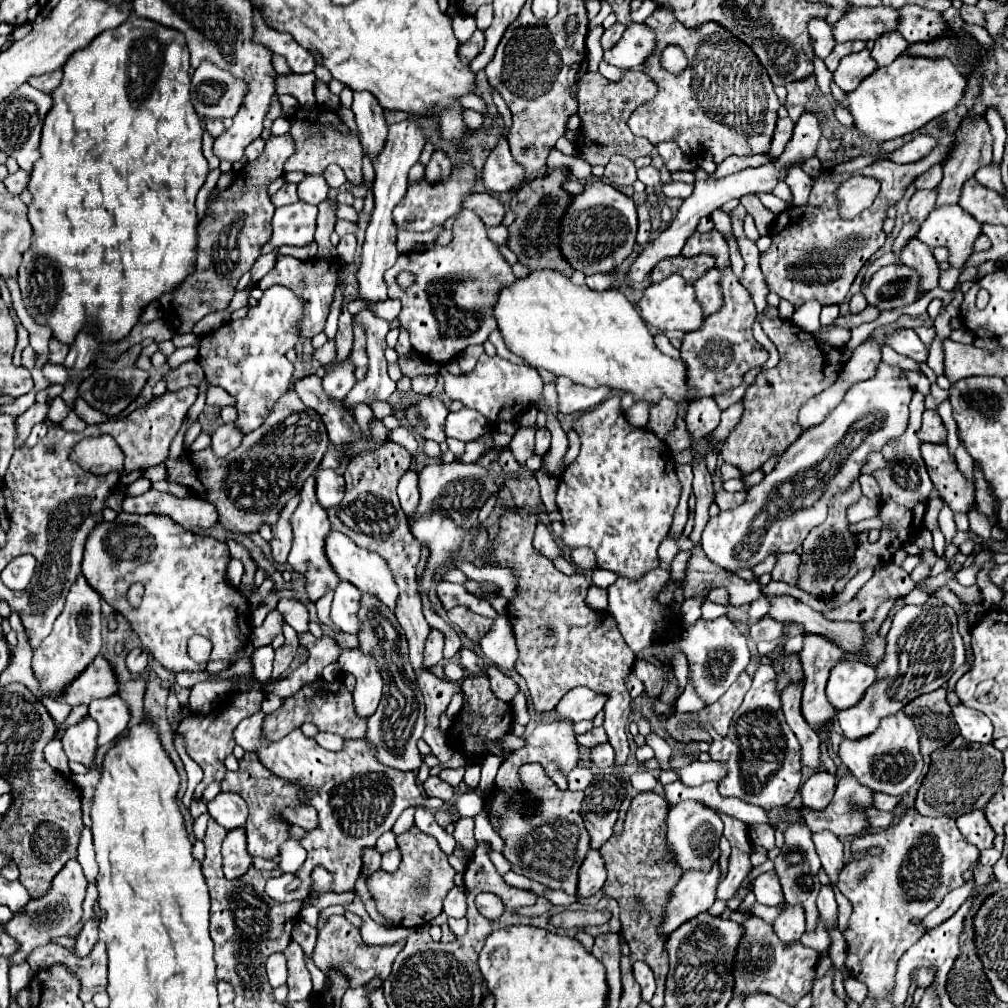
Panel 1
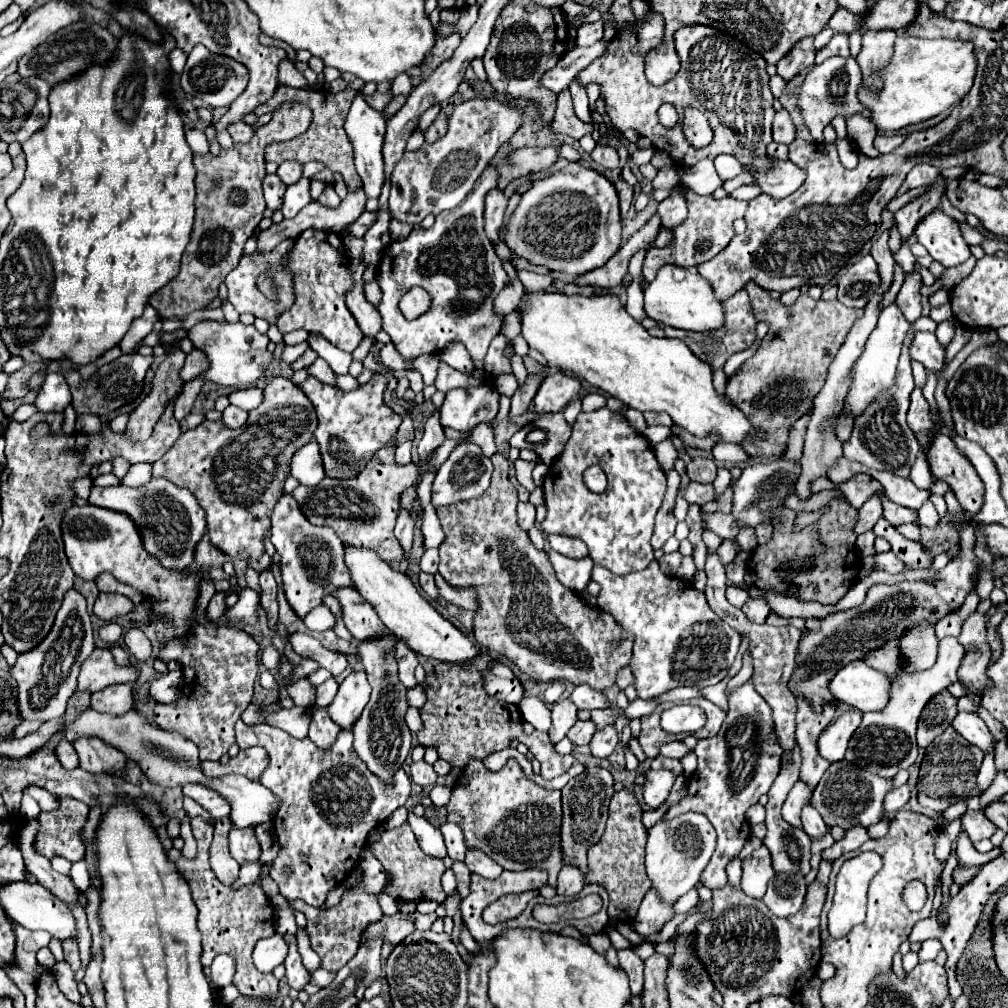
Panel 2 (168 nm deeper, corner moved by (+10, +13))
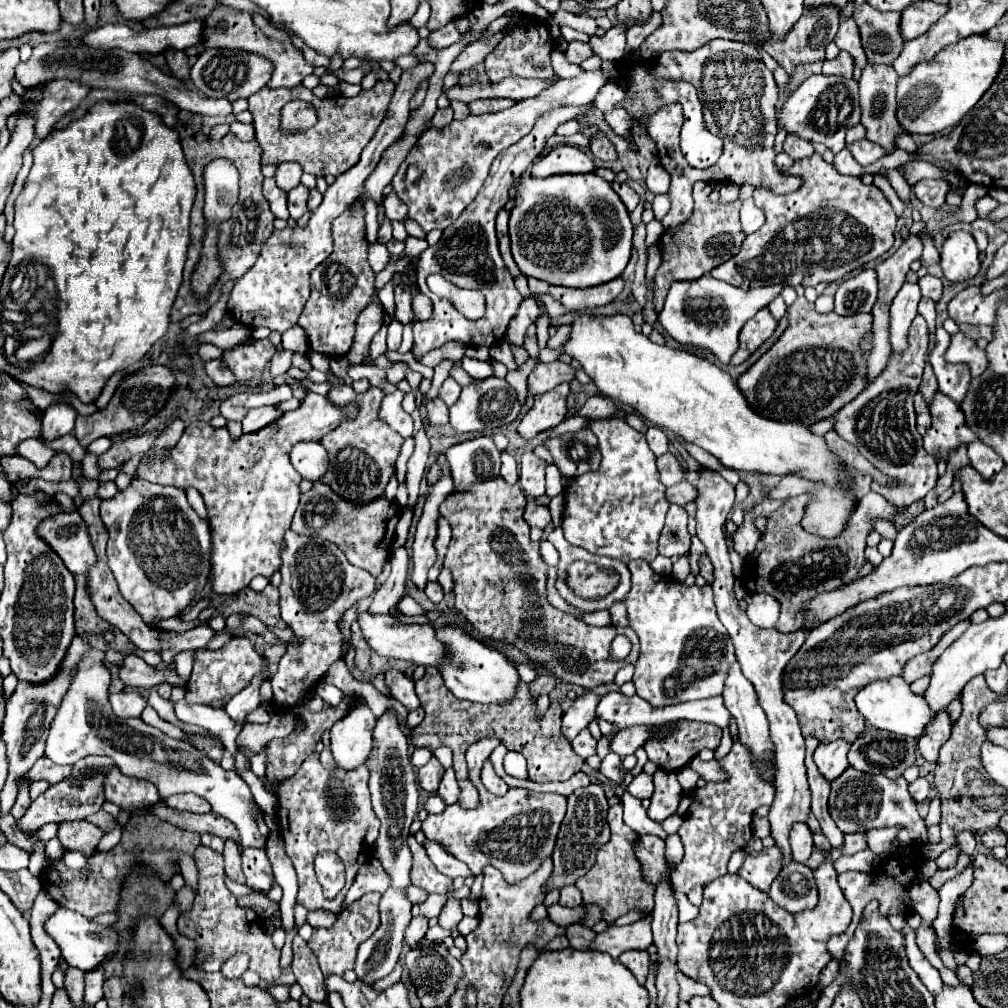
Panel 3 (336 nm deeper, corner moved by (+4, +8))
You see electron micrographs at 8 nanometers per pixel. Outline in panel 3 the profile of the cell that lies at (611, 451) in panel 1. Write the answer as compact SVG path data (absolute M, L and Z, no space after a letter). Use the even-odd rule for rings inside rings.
M596 419L590 423L590 429L598 437L598 445L602 451L602 463L598 471L586 473L582 477L568 479L566 485L566 515L564 515L564 537L570 545L582 547L590 553L596 555L608 555L620 561L652 561L658 551L658 537L664 527L664 517L668 511L668 501L664 495L664 485L658 479L658 469L656 469L656 457L650 451L646 437L638 431L634 431L624 419Z

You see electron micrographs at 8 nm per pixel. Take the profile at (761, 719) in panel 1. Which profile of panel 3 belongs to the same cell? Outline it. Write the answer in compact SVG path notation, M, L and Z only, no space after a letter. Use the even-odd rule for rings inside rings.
M734 741L732 751L720 761L720 765L728 771L728 781L720 783L720 809L712 803L704 803L700 795L700 803L692 815L692 829L696 831L698 839L682 839L686 847L686 857L680 865L674 867L674 875L670 881L676 891L688 893L696 885L708 885L710 881L726 875L726 865L734 851L744 849L744 845L752 839L752 815L760 805L772 805L776 789L762 781L756 771L756 765L750 761L750 753L740 741ZM716 819L716 821L714 821ZM716 823L716 825L714 825ZM690 847L690 851L688 851ZM690 855L690 857L688 857Z

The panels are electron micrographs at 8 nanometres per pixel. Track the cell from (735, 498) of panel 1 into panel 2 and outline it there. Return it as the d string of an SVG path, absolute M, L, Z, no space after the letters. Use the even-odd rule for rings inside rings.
M690 482L686 490L686 500L696 502L696 504L706 504L714 500L714 486L712 484L700 484L700 482Z

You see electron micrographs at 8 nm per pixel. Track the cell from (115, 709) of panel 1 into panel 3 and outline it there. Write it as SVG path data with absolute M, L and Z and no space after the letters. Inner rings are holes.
M140 691L114 693L110 695L110 703L112 703L114 715L118 717L140 717L146 707L146 699L142 697Z

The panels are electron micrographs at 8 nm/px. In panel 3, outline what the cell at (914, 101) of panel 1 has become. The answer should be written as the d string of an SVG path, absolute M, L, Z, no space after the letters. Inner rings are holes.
M974 35L940 51L934 59L918 63L910 75L898 79L898 121L910 133L940 133L956 127L980 101L1002 67L1004 43Z

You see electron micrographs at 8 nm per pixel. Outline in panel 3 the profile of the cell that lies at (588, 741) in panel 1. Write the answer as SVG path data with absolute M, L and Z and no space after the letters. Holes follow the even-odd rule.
M584 729L584 731L580 731L580 733L576 735L576 739L572 741L572 747L574 747L574 751L576 751L582 759L588 759L590 755L596 755L596 741L594 741L594 737L590 735L588 729Z

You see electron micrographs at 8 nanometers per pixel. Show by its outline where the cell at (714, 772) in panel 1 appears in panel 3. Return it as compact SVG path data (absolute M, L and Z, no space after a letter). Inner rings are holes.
M640 773L638 777L634 777L634 781L628 785L628 791L638 797L638 799L650 799L652 791L654 791L654 783L652 777L646 773Z

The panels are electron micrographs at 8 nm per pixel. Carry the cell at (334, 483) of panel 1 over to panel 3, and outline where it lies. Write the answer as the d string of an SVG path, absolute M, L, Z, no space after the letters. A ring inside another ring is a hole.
M300 441L290 451L294 469L308 481L318 481L328 469L326 449L318 441Z

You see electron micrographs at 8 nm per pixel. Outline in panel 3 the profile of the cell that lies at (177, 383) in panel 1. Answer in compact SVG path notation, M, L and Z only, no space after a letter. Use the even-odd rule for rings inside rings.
M220 359L206 361L206 373L210 375L210 379L216 385L234 385L236 383L236 377L230 373L230 369L226 369L226 365Z

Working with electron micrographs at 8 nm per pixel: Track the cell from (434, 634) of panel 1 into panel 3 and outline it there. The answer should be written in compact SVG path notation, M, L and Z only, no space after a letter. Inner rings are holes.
M392 669L384 675L386 679L386 687L388 687L388 693L390 697L394 697L396 701L400 701L408 713L412 713L414 709L420 707L420 699L414 691L414 681L408 679L402 671L398 669Z

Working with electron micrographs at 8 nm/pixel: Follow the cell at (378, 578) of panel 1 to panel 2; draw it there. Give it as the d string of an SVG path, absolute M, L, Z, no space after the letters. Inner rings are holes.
M344 544L344 562L348 564L356 590L372 604L380 620L396 636L406 640L414 652L450 664L464 664L480 652L478 646L468 640L468 636L464 636L456 626L440 616L424 596L420 596L420 592L406 574L388 568L388 564L380 560L376 552L370 552L370 548L352 548L350 544Z

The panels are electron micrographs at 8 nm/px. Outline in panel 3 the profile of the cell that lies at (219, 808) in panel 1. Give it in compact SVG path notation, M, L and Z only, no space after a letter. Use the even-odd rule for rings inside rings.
M194 793L172 795L164 803L176 811L190 811L190 813L208 813L210 811L210 803L204 801L202 797L194 795Z

